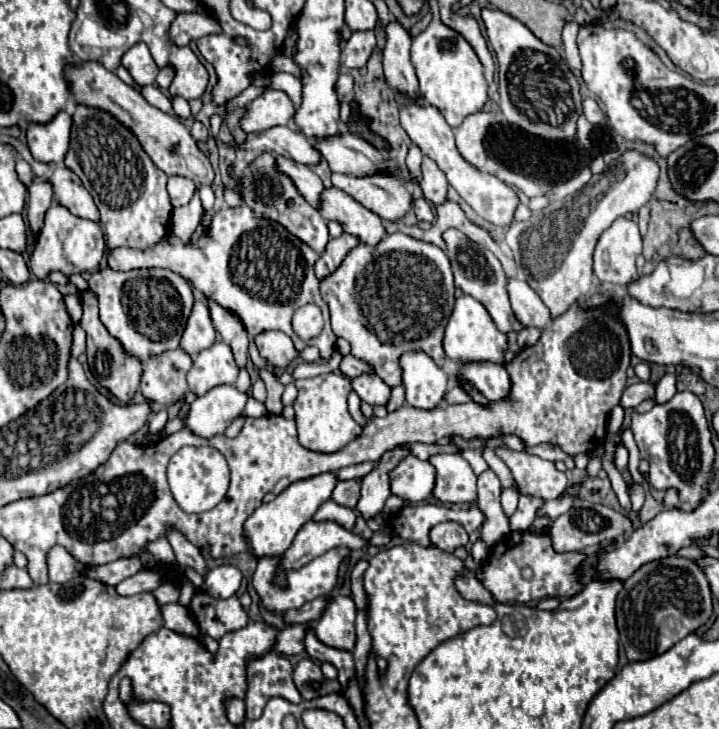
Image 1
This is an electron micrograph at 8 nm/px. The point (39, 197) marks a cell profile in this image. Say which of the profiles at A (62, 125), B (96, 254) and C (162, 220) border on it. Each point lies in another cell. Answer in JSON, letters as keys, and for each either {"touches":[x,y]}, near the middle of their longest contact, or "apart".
{"A":"apart","B":{"touches":[44,217]},"C":"apart"}

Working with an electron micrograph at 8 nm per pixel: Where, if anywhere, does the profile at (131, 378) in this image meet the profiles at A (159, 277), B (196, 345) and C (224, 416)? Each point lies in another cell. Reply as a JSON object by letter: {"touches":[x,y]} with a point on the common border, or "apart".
{"A":{"touches":[109,332]},"B":"apart","C":"apart"}

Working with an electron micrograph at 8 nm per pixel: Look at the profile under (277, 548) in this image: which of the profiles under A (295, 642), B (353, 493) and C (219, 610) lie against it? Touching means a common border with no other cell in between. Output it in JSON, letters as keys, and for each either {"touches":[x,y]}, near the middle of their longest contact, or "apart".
{"A":"apart","B":{"touches":[333,489]},"C":"apart"}

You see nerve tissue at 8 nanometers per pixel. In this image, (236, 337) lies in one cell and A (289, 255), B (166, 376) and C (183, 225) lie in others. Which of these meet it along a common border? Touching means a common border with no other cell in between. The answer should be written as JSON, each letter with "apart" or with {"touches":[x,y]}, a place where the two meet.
{"A":{"touches":[233,314]},"B":"apart","C":"apart"}

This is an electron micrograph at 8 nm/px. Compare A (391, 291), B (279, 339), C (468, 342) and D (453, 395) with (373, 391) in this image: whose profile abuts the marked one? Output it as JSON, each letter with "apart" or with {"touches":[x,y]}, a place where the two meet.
{"A":{"touches":[382,379]},"B":"apart","C":"apart","D":"apart"}

